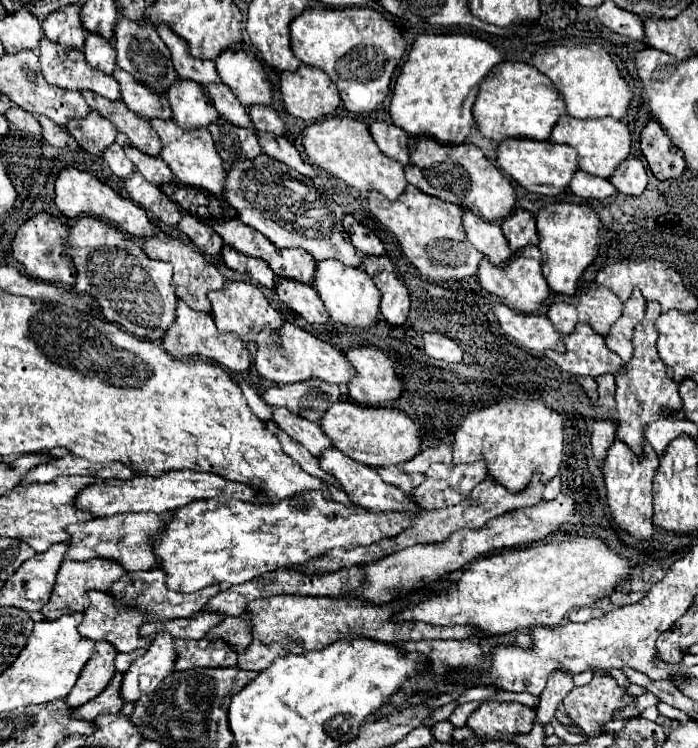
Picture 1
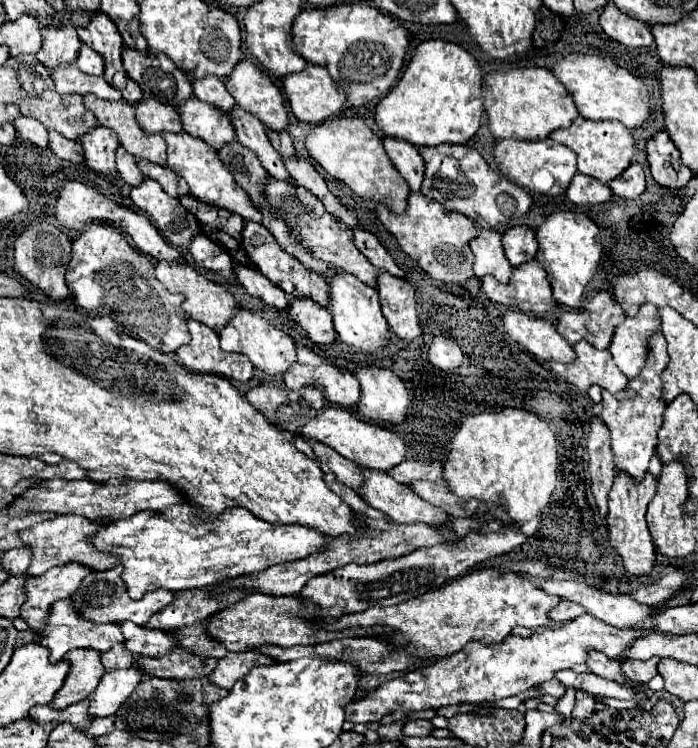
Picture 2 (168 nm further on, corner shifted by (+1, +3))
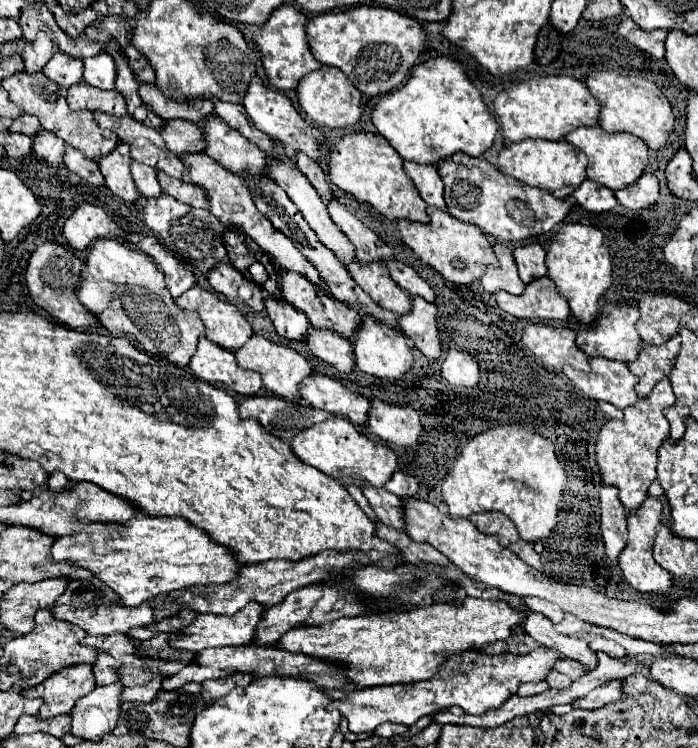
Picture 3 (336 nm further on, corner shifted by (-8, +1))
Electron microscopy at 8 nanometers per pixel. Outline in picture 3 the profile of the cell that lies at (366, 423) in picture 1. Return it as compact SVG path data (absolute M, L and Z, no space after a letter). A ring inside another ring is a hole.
M329 416L325 422L313 424L311 428L299 432L295 440L291 440L291 448L305 464L319 468L327 476L349 480L355 484L365 480L373 486L385 486L385 482L391 478L399 464L399 456L395 450L357 432L351 420L345 420L343 416Z

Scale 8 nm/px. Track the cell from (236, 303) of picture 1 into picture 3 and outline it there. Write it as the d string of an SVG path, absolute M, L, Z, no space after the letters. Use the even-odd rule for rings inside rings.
M253 334L239 350L235 350L235 358L241 368L259 372L263 378L263 386L285 400L299 400L301 396L297 392L297 384L313 372L311 364L297 350L293 350L291 346L285 346L281 342L273 342L265 336L257 336L257 334Z

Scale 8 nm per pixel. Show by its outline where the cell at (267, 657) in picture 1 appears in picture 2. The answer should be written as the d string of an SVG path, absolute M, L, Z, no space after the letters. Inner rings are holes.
M228 652L222 660L218 660L216 668L212 670L212 674L208 676L208 680L224 690L230 690L232 684L240 678L244 678L250 672L250 666L256 662L266 662L266 656L262 654L254 654L254 652Z

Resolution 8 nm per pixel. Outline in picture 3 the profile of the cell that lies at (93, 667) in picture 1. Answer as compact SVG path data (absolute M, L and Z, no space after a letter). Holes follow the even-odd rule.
M73 664L65 666L59 672L51 674L47 680L33 688L25 688L25 696L41 696L43 708L39 710L41 718L53 718L57 714L71 712L79 698L87 696L97 688L93 666L91 664Z

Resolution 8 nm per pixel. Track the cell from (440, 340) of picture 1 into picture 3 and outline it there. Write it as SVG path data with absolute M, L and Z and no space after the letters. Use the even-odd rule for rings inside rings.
M449 350L443 364L441 364L441 376L451 386L475 386L479 382L479 366L477 362L461 350Z

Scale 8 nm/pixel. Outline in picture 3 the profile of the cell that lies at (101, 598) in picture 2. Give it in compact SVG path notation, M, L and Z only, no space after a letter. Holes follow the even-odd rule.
M87 578L87 580L71 580L67 586L67 592L59 598L59 604L51 608L51 612L65 622L79 624L87 634L111 634L111 632L129 632L135 626L149 626L155 622L155 610L151 602L143 602L141 606L123 606L119 596L103 584L99 578Z

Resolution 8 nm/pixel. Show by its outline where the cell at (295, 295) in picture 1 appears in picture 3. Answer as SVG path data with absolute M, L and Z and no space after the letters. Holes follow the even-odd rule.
M309 328L305 342L313 352L313 356L321 358L327 364L333 364L343 374L347 374L355 364L351 342L339 336L339 332Z

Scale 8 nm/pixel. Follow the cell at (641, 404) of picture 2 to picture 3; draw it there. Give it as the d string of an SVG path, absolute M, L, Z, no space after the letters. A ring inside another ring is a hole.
M665 376L647 398L639 398L623 410L623 420L607 420L599 432L599 468L605 484L619 488L619 498L625 508L639 508L647 496L651 482L657 478L657 450L663 438L669 436L669 422L663 414L675 402L671 380Z

